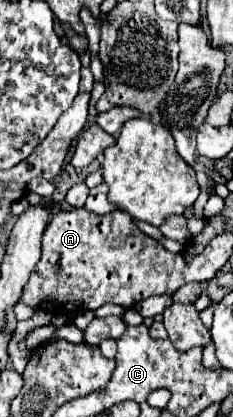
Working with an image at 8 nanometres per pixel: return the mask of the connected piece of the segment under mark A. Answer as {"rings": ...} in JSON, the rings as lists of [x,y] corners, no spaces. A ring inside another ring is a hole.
{"rings":[[[84,207],[74,211],[60,211],[54,215],[54,219],[48,223],[44,237],[42,237],[42,259],[38,261],[36,269],[30,275],[30,281],[24,287],[22,301],[30,307],[42,309],[46,313],[76,313],[76,311],[96,311],[104,303],[114,303],[122,307],[134,307],[146,297],[162,295],[162,293],[174,293],[178,287],[194,281],[194,277],[200,275],[196,263],[202,263],[202,259],[194,259],[189,263],[182,253],[170,253],[166,251],[158,241],[144,235],[130,213],[124,213],[120,209],[108,213],[108,215],[94,215],[86,211]],[[56,267],[62,269],[62,275],[56,277]]]}

